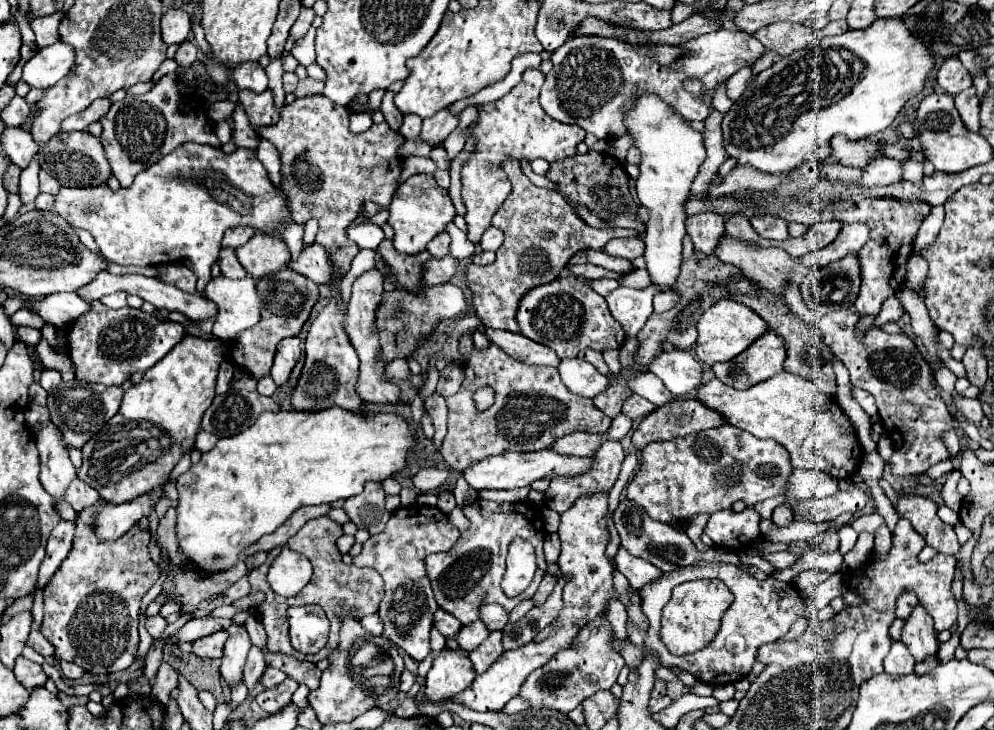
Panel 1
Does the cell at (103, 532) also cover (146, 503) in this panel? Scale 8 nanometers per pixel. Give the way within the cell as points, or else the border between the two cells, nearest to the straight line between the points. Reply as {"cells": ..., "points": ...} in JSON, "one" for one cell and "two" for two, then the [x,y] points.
{"cells":"one","points":[[109,526]]}

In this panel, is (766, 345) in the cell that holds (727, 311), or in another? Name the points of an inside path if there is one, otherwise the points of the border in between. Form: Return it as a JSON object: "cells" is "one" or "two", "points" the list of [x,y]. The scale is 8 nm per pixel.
{"cells":"two","points":[[711,369],[715,364],[730,361],[730,359],[746,351],[750,345],[753,345],[762,335],[765,335],[769,329]]}

